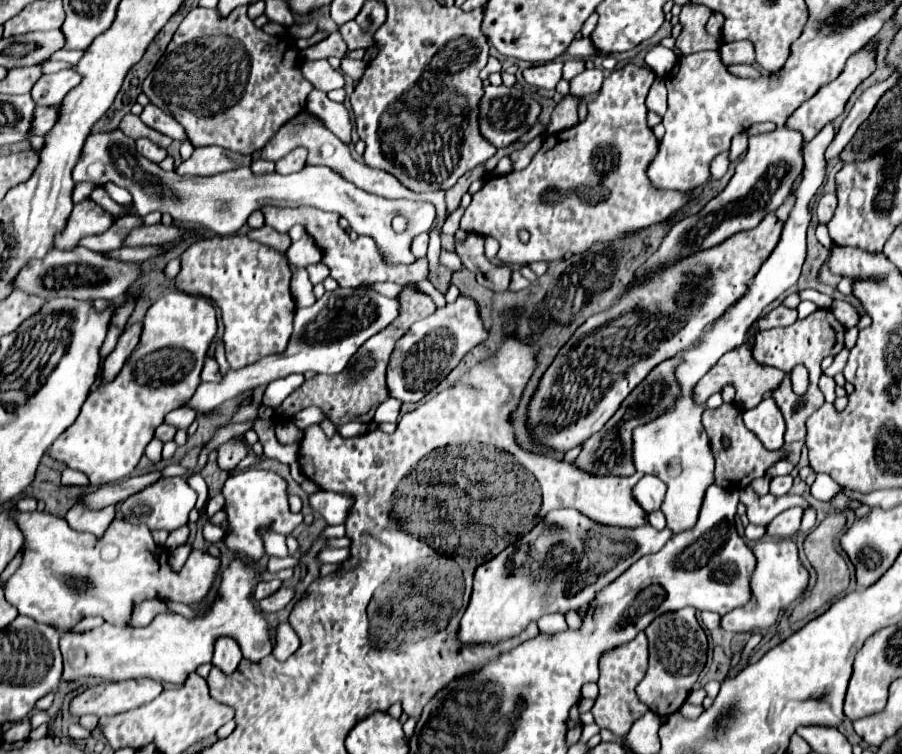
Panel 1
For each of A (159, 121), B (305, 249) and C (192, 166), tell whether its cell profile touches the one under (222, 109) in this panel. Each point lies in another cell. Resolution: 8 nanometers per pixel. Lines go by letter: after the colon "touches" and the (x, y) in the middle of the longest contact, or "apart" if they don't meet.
A: touches (172, 117)
B: apart
C: touches (224, 149)

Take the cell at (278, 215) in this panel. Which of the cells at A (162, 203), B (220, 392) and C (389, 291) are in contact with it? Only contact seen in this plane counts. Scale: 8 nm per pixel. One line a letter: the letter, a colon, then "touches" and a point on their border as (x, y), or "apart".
A: touches (302, 205)
B: touches (351, 287)
C: touches (386, 281)

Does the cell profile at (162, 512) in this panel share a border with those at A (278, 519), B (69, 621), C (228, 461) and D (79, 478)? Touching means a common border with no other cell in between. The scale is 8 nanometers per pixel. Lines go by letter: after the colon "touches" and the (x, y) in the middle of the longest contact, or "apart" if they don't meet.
A: apart
B: touches (134, 522)
C: apart
D: apart

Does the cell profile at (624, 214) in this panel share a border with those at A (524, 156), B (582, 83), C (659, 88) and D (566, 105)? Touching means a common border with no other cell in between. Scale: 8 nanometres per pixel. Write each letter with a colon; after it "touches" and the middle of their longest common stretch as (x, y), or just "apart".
A: touches (532, 158)
B: touches (600, 86)
C: touches (647, 94)
D: touches (563, 130)

